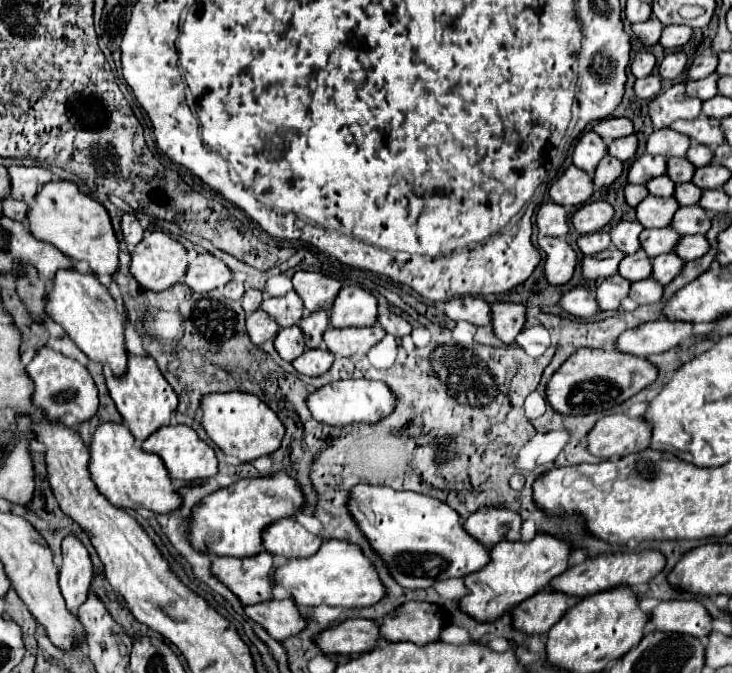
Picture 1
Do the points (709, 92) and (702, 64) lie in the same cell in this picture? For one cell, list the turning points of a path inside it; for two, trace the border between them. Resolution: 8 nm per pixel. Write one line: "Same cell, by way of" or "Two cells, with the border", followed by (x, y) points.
Two cells, with the border (685, 83), (701, 80), (702, 78), (707, 78), (708, 76), (710, 76), (710, 74), (715, 73)

